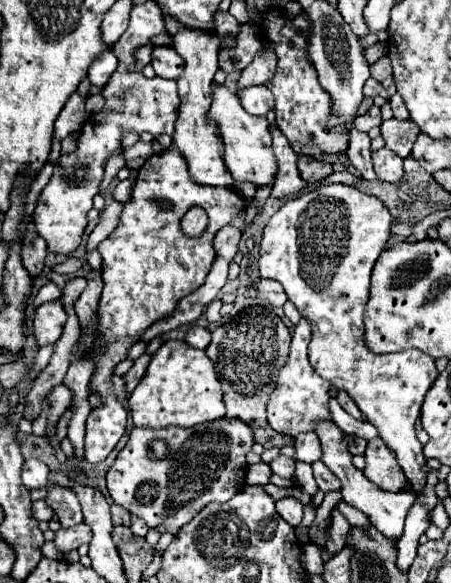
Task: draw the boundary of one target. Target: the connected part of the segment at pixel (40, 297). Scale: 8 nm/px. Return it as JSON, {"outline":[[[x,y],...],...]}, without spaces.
{"outline":[[[48,280],[48,284],[44,284],[40,290],[38,290],[38,294],[34,296],[34,300],[32,300],[32,304],[34,304],[34,308],[38,308],[40,304],[44,304],[45,302],[50,302],[52,300],[56,300],[62,296],[62,292],[60,292],[60,288],[54,284],[54,282],[50,282]]]}

